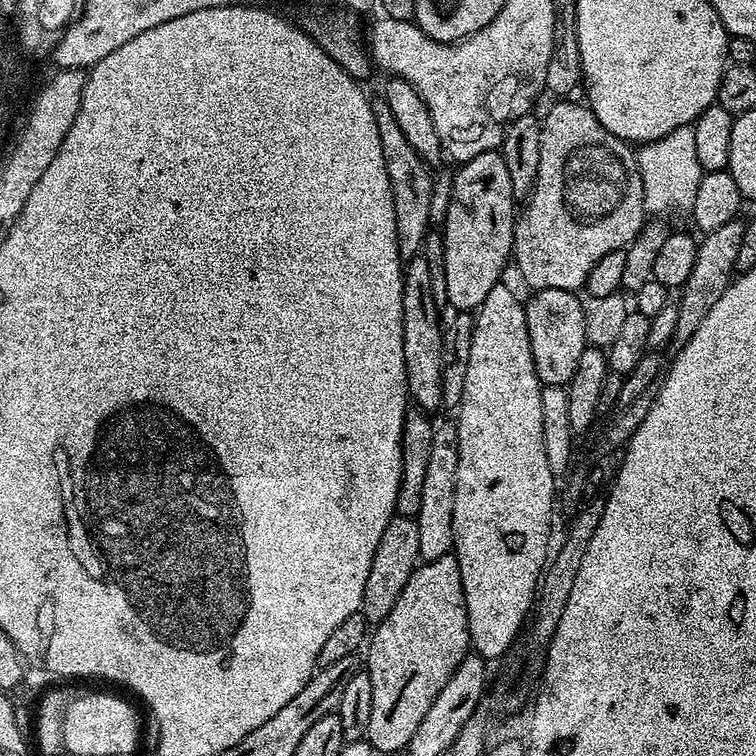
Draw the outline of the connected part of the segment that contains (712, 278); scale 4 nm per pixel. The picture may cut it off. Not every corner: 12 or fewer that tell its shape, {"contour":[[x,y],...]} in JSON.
{"contour":[[745,223],[705,233],[680,289],[671,349],[694,336],[735,273]]}

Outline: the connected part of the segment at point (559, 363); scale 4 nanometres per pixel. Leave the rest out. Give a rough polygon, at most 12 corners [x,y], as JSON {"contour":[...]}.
{"contour":[[579,295],[524,304],[541,385],[566,386],[588,344]]}

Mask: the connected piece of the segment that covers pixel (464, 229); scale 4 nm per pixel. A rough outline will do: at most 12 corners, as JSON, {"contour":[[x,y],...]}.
{"contour":[[499,151],[452,176],[446,298],[476,310],[512,256]]}

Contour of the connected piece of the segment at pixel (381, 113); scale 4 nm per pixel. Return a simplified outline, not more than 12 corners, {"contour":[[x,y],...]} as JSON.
{"contour":[[383,95],[371,97],[401,261],[430,231],[429,165]]}

